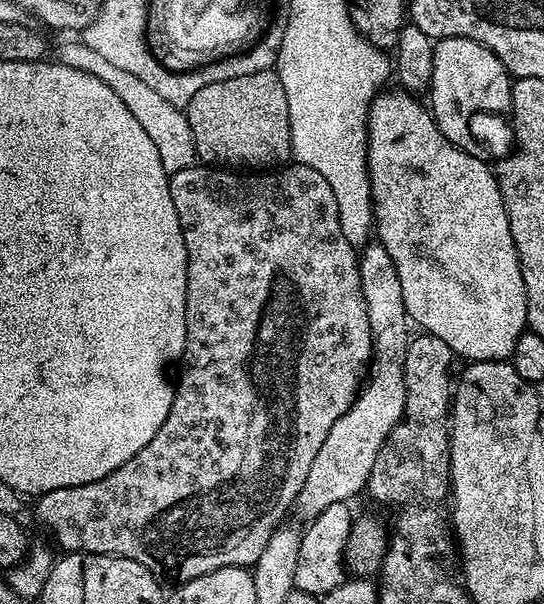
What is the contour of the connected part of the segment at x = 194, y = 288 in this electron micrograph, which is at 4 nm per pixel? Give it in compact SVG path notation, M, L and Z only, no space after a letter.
M298 162L262 174L240 174L223 166L192 166L170 173L169 194L173 198L173 210L177 210L187 255L187 337L178 365L179 381L176 379L173 384L175 393L173 406L169 406L169 416L161 422L161 430L153 434L149 446L129 458L125 466L117 466L113 474L105 474L105 478L97 478L97 482L85 482L85 486L49 490L34 504L36 518L55 535L64 553L92 552L129 558L133 562L141 562L145 570L164 581L186 582L218 568L250 569L257 558L261 558L261 550L265 550L272 532L284 523L283 515L290 508L292 511L298 501L309 466L313 466L313 458L317 458L317 450L321 450L321 442L325 442L329 430L333 430L333 422L349 410L358 396L373 359L373 349L369 314L361 290L357 249L345 239L345 234L341 234L337 198L333 198L333 189L321 174L317 174L317 170Z

